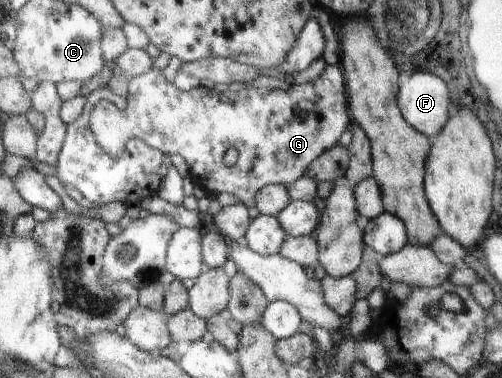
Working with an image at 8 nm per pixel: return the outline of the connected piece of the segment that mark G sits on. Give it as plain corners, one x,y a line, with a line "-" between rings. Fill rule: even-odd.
327,64
327,68
323,71
322,75
319,75
319,78
316,78
314,81
307,84
295,84
292,82
287,91
279,89
272,91
271,89
265,88
256,89
252,85
247,84
241,91
231,92
228,90
226,93
219,93
215,88
207,89
207,87
201,86
196,89
191,89
191,91
182,92
178,90
173,83
167,82
162,73
163,71
152,68
150,71
147,71
147,73
130,79
125,111
121,112
117,107
113,106
112,102
101,101
95,106
95,109
93,109
93,113
90,117
90,127
97,145
99,145
100,149
103,150
105,154
108,154
109,158
121,157
121,155
124,155
126,144
130,140
133,138
141,139
143,142
147,142
152,149
157,149
160,150
161,153
165,153
165,156
180,156
189,167
189,176
193,180
193,183
202,190
205,190
207,195
219,196
221,193
231,193
241,201
243,206
252,207
255,206
256,195
262,188
265,188
270,184
287,186
300,180
314,160
321,157
323,153
328,152
331,147
335,148
337,141
339,141
339,137
341,137
343,131
349,127
349,113
347,113
347,99
345,99
346,82
343,81
344,75
341,75
339,69
339,66
331,66
-
232,147
239,152
239,159
237,159
237,163
235,163
233,167
229,167
229,165
225,165
225,154
228,149
231,149

